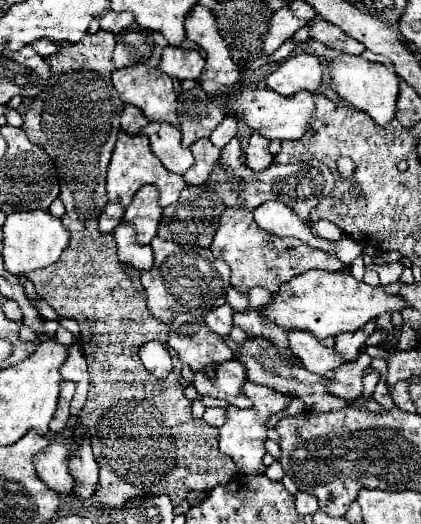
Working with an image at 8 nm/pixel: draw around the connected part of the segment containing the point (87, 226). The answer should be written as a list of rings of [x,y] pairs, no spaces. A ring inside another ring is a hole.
[[[99,30],[95,34],[85,34],[81,42],[57,42],[57,54],[49,56],[51,78],[43,92],[37,98],[23,98],[17,112],[23,116],[23,130],[27,138],[43,148],[55,162],[61,194],[59,198],[65,204],[63,224],[71,230],[71,242],[63,250],[55,266],[29,272],[27,278],[35,284],[39,296],[43,296],[49,306],[65,318],[73,318],[81,330],[83,356],[89,366],[89,396],[79,414],[79,426],[73,430],[73,438],[87,440],[93,448],[95,460],[99,464],[99,488],[93,496],[95,504],[103,508],[121,508],[125,502],[137,496],[159,496],[167,494],[173,506],[179,506],[189,492],[193,490],[211,490],[217,484],[227,484],[235,474],[235,462],[223,454],[217,446],[219,430],[197,420],[191,414],[191,402],[179,388],[177,372],[173,370],[167,380],[157,380],[141,362],[139,348],[149,340],[167,340],[167,324],[155,320],[147,308],[145,290],[139,280],[139,270],[129,270],[127,264],[119,262],[115,254],[115,240],[111,234],[103,234],[97,228],[97,214],[107,204],[105,176],[107,164],[117,142],[119,120],[123,114],[123,102],[119,100],[113,82],[111,54],[115,48],[115,34]]]

